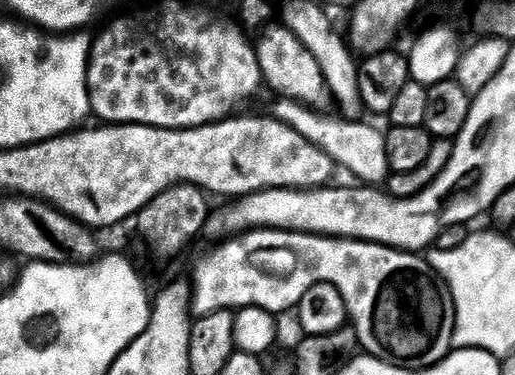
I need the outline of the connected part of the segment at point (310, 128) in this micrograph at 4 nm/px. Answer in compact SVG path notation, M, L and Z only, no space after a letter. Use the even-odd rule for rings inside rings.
M280 98L275 102L277 103L271 111L274 118L307 137L316 147L323 148L338 166L345 165L359 178L356 180L367 185L379 185L388 180L391 170L386 134L382 130L365 124L365 121L327 119L328 116L304 107L294 99Z

